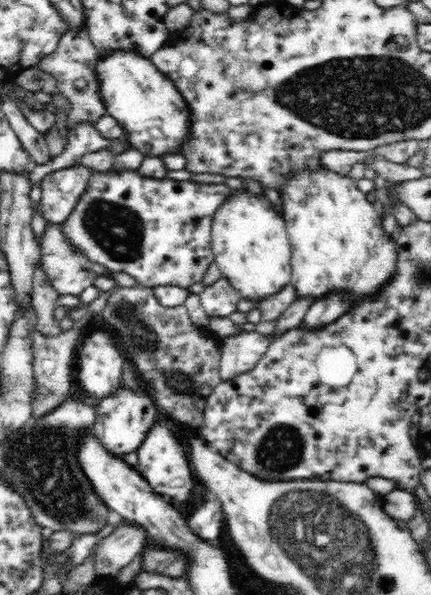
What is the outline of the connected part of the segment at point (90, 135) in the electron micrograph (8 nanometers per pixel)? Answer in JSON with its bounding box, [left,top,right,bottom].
[31,122,128,182]

